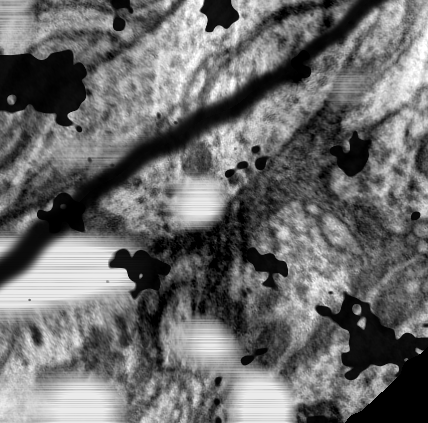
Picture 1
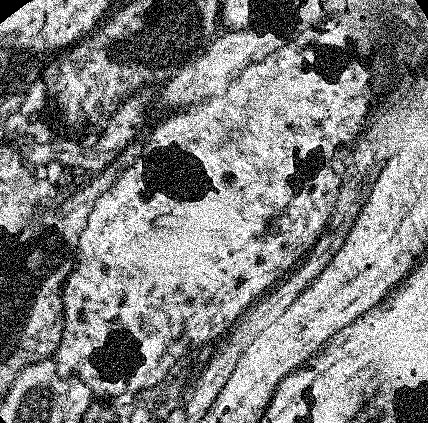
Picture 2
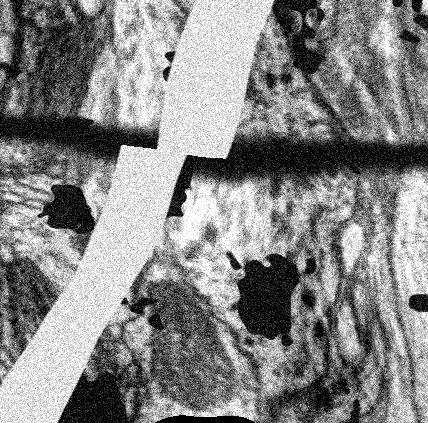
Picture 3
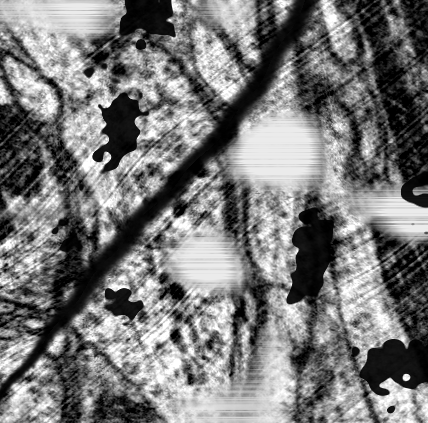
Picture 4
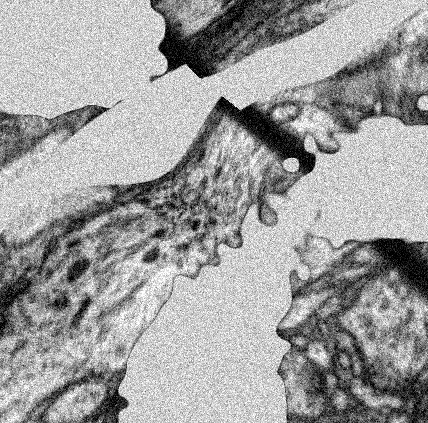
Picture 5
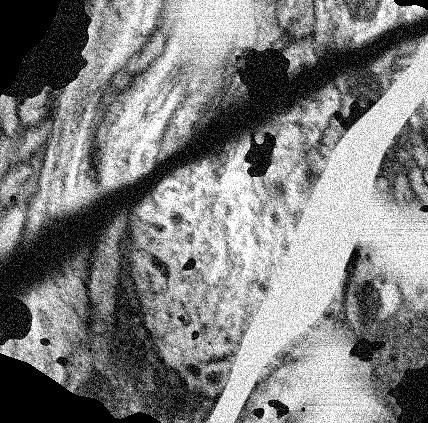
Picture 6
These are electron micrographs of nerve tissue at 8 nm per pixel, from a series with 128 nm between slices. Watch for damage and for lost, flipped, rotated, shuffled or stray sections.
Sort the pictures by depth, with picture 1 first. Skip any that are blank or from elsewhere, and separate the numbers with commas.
1, 4, 5, 3, 2, 6

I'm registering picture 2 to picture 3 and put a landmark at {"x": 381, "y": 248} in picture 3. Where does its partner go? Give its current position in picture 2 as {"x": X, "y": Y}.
{"x": 195, "y": 401}

